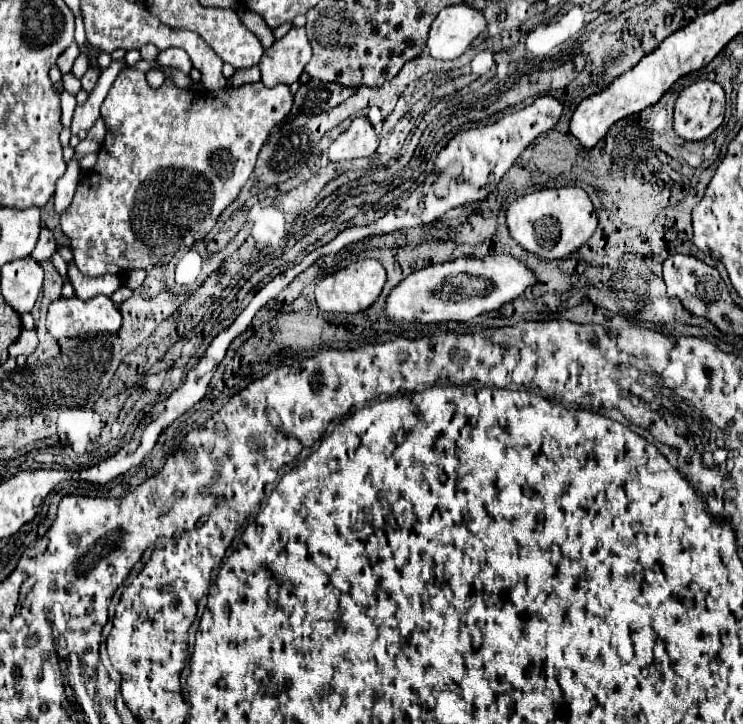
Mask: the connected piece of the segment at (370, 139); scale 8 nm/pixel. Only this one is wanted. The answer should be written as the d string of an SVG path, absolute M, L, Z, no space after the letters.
M363 117L355 119L351 127L339 135L329 147L329 161L347 161L359 157L371 157L379 147L379 137L375 135L371 123Z

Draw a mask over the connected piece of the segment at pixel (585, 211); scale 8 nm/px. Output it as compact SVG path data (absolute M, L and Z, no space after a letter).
M579 187L543 189L523 195L507 209L507 227L511 237L529 253L541 259L565 259L577 253L595 233L597 215L589 195Z

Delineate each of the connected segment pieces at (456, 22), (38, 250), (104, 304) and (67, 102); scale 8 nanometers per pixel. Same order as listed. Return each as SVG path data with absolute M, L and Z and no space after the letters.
M449 5L431 25L427 39L429 53L443 61L459 59L485 29L487 21L479 9L469 5Z
M47 227L41 229L39 239L37 239L37 245L35 245L33 253L31 253L31 257L33 257L35 261L43 263L43 261L47 261L47 259L53 255L53 237L55 237L55 235L53 235L51 229L47 229Z
M77 297L57 299L49 305L47 331L57 339L73 339L83 333L117 333L121 329L121 313L109 297L93 297L81 301Z
M63 91L61 93L61 109L63 109L63 113L61 113L61 125L63 127L71 127L71 119L73 119L73 111L75 111L75 97L73 95L69 95L67 91Z

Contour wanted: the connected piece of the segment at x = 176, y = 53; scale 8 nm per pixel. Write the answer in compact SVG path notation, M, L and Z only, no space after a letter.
M165 49L157 55L157 63L163 67L175 67L181 69L183 73L189 74L193 65L189 61L189 55L183 49Z

